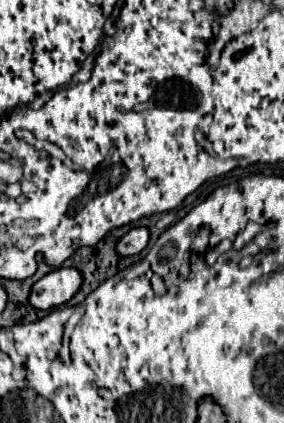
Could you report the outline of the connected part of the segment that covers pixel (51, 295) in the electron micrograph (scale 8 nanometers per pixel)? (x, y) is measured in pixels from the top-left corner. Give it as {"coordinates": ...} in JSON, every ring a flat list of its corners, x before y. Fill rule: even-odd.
{"coordinates":[[75,267,55,269,39,279,31,289,31,305,37,309,53,309,57,305,67,303,81,287,83,277]]}

